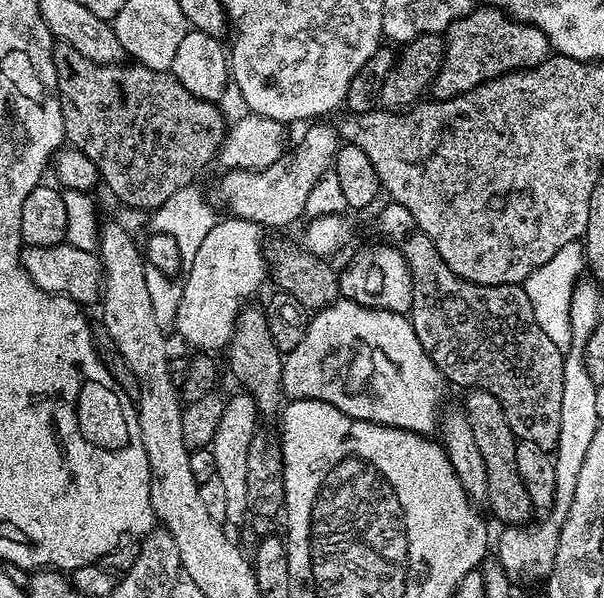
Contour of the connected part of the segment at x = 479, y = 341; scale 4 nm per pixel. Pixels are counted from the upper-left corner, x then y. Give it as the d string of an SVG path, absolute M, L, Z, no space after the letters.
M392 201L386 202L386 204L386 207L377 215L377 231L381 234L378 236L384 242L396 247L397 252L405 258L405 263L409 266L411 281L413 282L413 300L411 301L411 309L407 314L409 320L413 323L415 337L419 337L419 345L423 345L423 349L428 351L431 361L443 372L444 378L448 382L450 379L455 386L461 387L460 389L480 388L482 391L491 393L495 397L495 401L499 401L499 405L503 405L503 413L507 417L507 425L511 425L511 433L517 440L522 443L555 445L559 441L559 409L563 409L563 361L565 360L565 352L557 348L555 341L551 341L551 337L547 337L547 333L543 333L543 329L539 329L539 325L533 316L531 301L527 297L524 286L508 283L507 285L488 287L487 285L479 285L459 277L445 264L443 257L439 257L431 237L427 237L427 233L423 233L423 229L419 229L415 217L411 217L411 213L407 213L407 209L403 209L403 205Z

